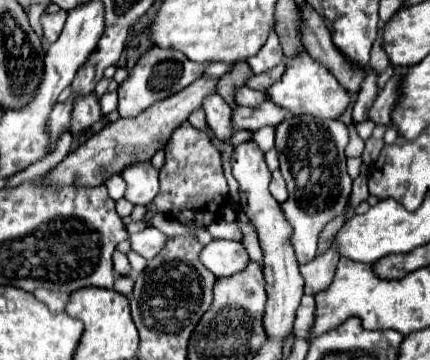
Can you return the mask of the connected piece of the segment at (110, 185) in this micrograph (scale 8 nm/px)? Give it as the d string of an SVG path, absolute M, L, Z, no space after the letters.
M110 177L110 179L106 181L106 189L108 189L110 197L112 197L114 201L118 201L118 199L122 199L124 193L126 193L126 183L124 183L122 177Z

